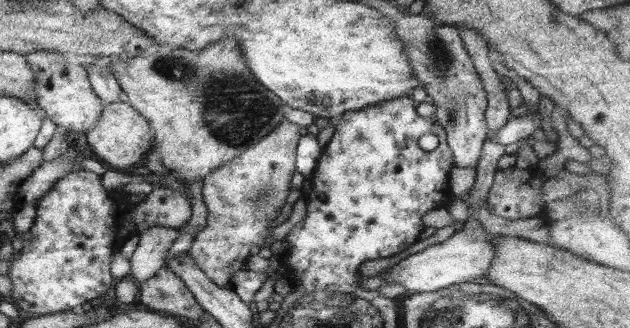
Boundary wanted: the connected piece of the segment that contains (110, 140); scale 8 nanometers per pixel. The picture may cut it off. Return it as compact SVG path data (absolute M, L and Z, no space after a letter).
M127 101L106 103L96 126L86 132L86 137L98 159L103 163L107 161L109 167L113 167L117 171L123 171L131 165L139 163L141 157L153 147L150 124Z

